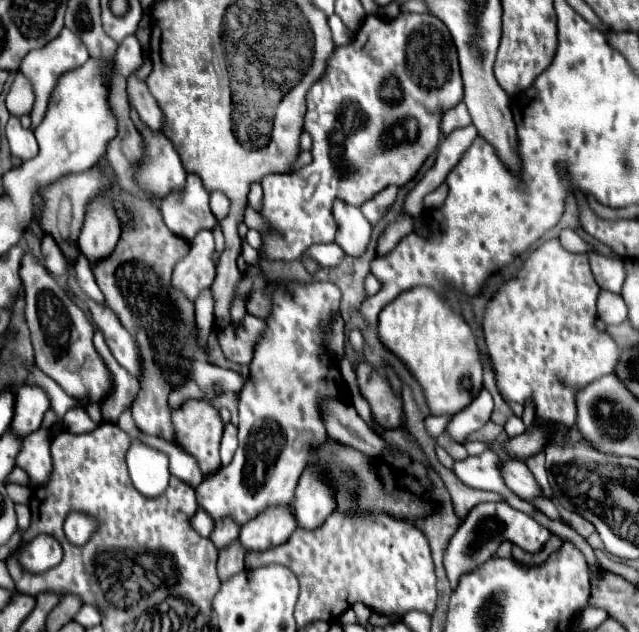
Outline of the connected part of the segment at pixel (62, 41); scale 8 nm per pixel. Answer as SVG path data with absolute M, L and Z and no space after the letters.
M63 28L61 34L55 40L51 40L45 48L33 50L33 52L29 52L29 56L25 56L25 60L21 62L21 72L33 82L35 96L37 96L35 108L31 112L31 132L35 132L35 128L41 124L41 120L43 120L43 116L47 112L49 96L53 94L59 76L65 74L65 72L69 72L69 70L75 70L75 68L83 66L87 60L89 60L89 52L87 52L85 44L69 28Z

